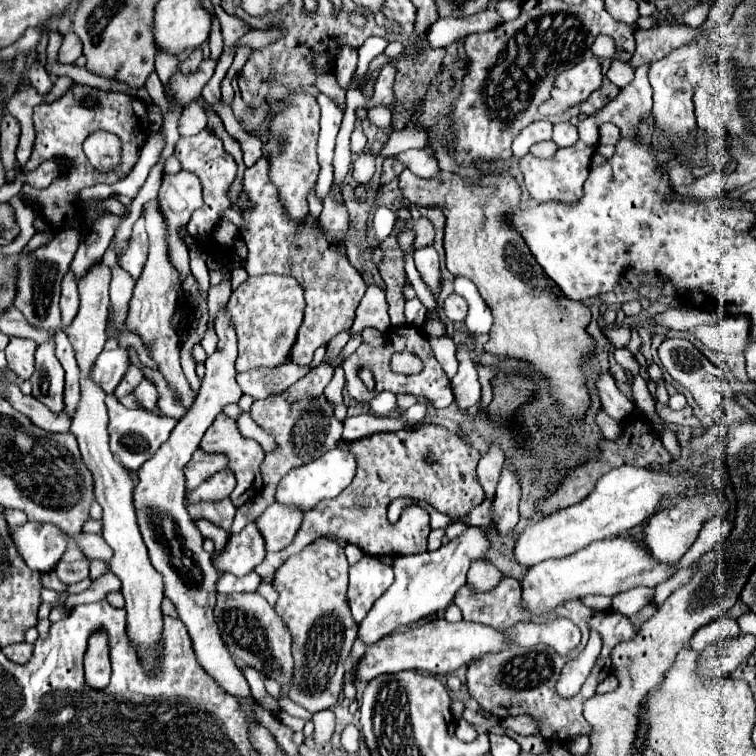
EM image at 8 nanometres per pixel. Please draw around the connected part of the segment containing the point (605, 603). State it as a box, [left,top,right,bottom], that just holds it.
[580,596,610,610]

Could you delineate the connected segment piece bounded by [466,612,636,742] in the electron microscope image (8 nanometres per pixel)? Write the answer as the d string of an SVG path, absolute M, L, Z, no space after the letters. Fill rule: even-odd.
M590 612L590 626L600 632L602 638L602 652L582 686L582 690L572 696L564 698L556 690L556 682L560 678L560 668L566 660L566 656L558 656L552 646L538 644L532 648L526 648L524 654L490 654L490 658L480 658L478 662L470 662L468 674L466 674L466 686L474 700L492 716L504 718L504 716L518 716L528 714L532 718L542 718L542 728L546 738L554 738L554 742L568 742L572 736L590 734L590 724L582 716L582 704L594 696L598 684L610 676L610 650L626 640L634 638L636 630L632 628L630 620L616 612Z

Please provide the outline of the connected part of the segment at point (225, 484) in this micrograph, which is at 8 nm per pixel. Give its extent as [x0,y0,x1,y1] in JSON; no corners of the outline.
[186,470,234,502]

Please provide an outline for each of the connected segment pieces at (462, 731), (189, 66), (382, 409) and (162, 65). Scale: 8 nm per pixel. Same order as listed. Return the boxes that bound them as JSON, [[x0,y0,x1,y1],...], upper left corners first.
[[456,720,478,742],[180,50,203,74],[370,392,396,414],[156,50,178,86]]

